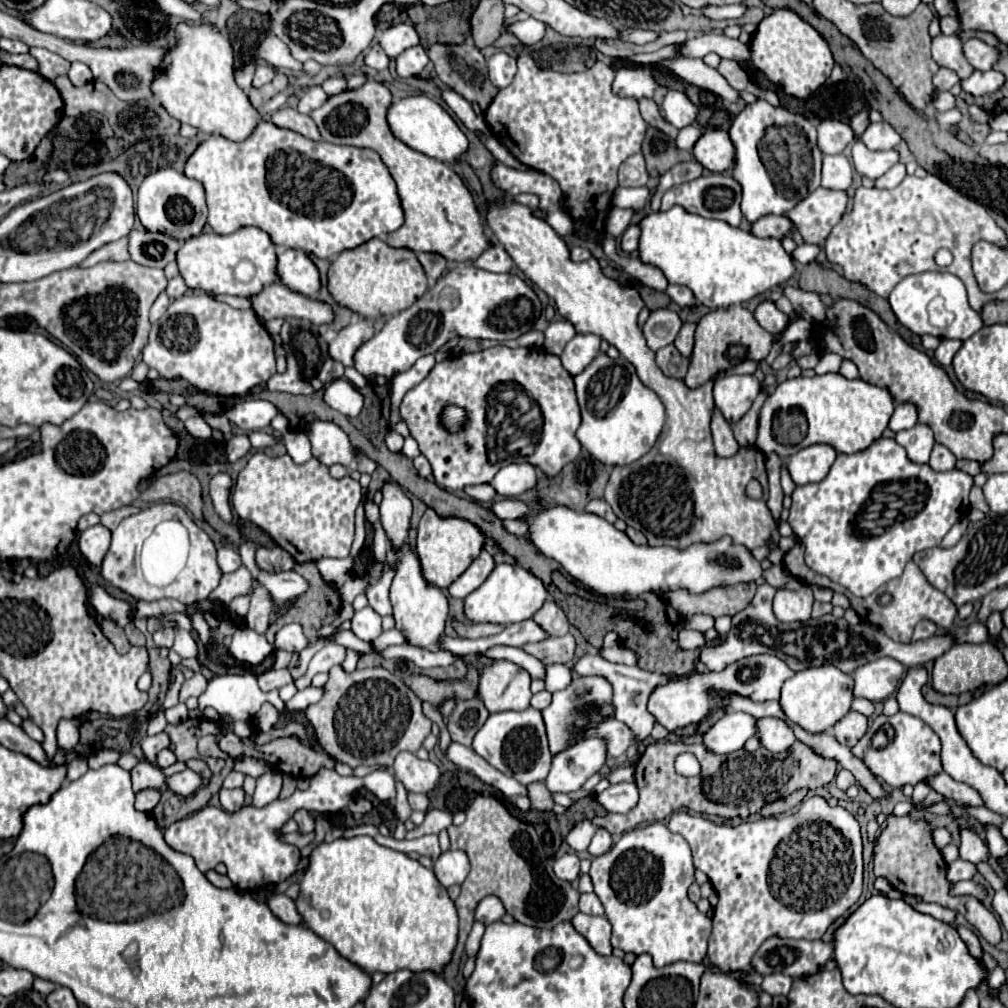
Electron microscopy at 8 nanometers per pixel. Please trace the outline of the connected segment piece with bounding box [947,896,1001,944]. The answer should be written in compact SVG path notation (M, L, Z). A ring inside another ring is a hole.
M953 896L947 904L951 910L957 910L961 916L969 920L969 924L989 942L997 944L1001 940L1001 924L991 910L987 910L977 898L973 896Z

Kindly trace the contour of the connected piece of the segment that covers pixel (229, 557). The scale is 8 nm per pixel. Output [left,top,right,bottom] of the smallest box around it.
[217,546,241,572]

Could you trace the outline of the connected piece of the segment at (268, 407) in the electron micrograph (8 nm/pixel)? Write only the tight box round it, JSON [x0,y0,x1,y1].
[227,400,279,432]

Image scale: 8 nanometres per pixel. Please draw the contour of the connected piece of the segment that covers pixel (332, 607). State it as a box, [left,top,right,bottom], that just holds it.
[267,562,341,646]

